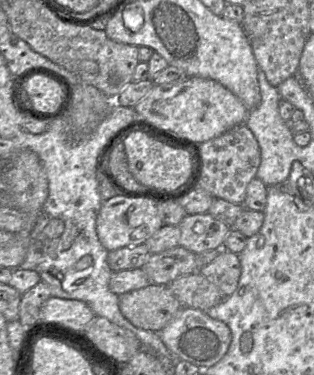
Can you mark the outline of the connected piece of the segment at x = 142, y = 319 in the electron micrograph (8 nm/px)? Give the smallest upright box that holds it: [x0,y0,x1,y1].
[119,286,183,332]

